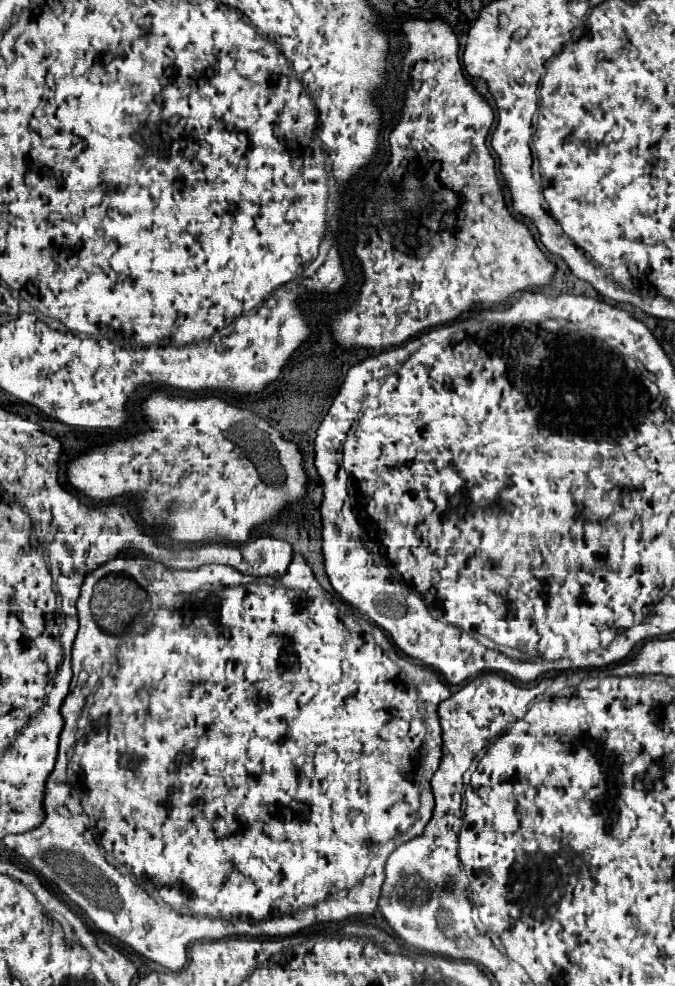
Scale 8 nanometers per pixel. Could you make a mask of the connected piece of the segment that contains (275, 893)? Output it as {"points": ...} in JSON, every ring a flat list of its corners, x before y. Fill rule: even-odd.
{"points":[[122,554,118,556,116,560,108,560,106,564,100,564,100,568,96,568,96,572,88,572,86,578,84,578,84,584,82,584,82,592,80,592,80,600,78,600,78,618,80,618,80,630,78,630,78,636,76,636,76,642,72,646,72,670,74,670,74,678,72,678,72,684,70,684,70,694,66,696,64,704,62,704,62,718,64,718,64,730,60,734,60,746,58,746,58,756,56,756,56,764,54,764,54,770,50,772,48,780,46,780,46,792,44,792,44,820,40,826,36,826,32,832,24,832,24,834,8,834,4,836,4,844,18,852,20,856,24,856,30,866,40,872,46,880,54,882,60,891,68,896,68,899,77,905,84,914,92,921,94,926,114,938,118,938,120,942,124,942,126,946,130,946,134,952,166,966,168,970,182,970,184,964,186,964,186,958,188,958,188,946,192,942,198,942,198,940,220,940,220,938,226,938,226,936,292,936,312,924,318,924,318,922,346,922,346,920,352,920,352,918,366,918,366,916,372,916,372,912,376,910,378,906,378,896,380,896,380,888,384,884,384,866,386,866,386,858,404,842,416,838,422,834,424,826,428,824,430,816,432,816,432,808,434,808,434,800,432,800,432,792,430,792,430,786,428,786,428,780,424,784,416,784,414,780,414,772,416,772,416,760,420,760,420,748,422,748,422,740,426,738,426,746,428,750,440,750,442,746,442,740,440,740,440,722,438,722,438,704,442,700,446,700,450,696,450,690,446,688,446,684,440,680,440,676,426,668,426,666,420,666,418,664,418,670,414,668,406,668,406,660,402,656,392,656,388,650,394,650,392,642,386,638,386,634,374,624,370,622,362,612,354,610,352,606,348,606,346,602,342,600,336,600,332,596,308,596,306,592,302,590,308,590,310,584,314,582,314,574,310,570,310,566,306,564,304,556,302,554,294,554,286,574,282,578,278,579,280,584,254,584,254,582,248,582,248,584,242,584,242,572,238,572,236,568,232,566,222,566,222,564,206,564,206,566,200,566,198,570,194,572,188,572,188,570,170,570,166,568,162,562,154,562,154,560,148,560,144,558,142,554],[150,606,160,606,156,610,150,610],[116,652,116,664,102,676,104,672,104,662,106,660,112,660],[364,662,370,662,370,668,364,668],[94,690,94,702,92,706,88,708,88,726,86,726,86,732,76,740,74,734,76,734,76,720,86,704,86,696],[74,746,74,754,70,758,70,774,68,774,68,784,72,784,74,790,80,790,80,802,74,800,70,796,70,788,66,784,66,752]]}

